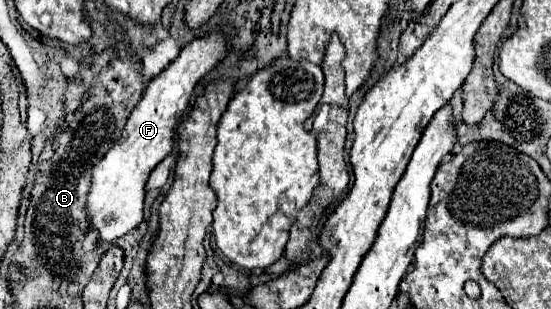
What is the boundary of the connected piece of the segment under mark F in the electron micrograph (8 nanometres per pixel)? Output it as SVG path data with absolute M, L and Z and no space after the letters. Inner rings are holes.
M219 31L187 43L177 55L177 59L169 63L149 83L143 99L131 111L121 137L111 145L103 159L93 165L91 191L87 195L85 211L89 223L87 229L97 233L97 243L111 243L131 233L143 221L143 187L149 179L149 173L171 153L175 143L175 127L179 125L179 117L189 107L193 87L201 77L205 77L213 67L217 67L225 53L225 37Z

